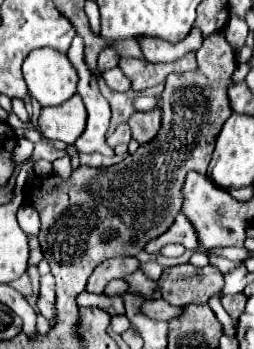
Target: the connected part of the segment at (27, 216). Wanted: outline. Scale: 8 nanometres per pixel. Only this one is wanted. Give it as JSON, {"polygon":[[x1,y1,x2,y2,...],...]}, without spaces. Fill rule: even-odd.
{"polygon":[[22,203,18,213,16,213,16,217,18,217,18,223,24,229,24,233,28,233,28,235,36,235,38,233,40,219,38,219,36,207,32,207,32,203]]}

